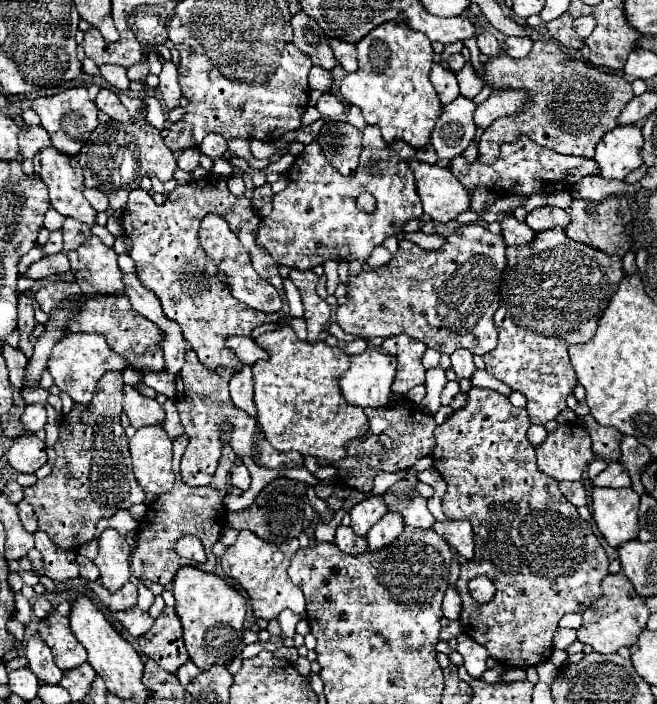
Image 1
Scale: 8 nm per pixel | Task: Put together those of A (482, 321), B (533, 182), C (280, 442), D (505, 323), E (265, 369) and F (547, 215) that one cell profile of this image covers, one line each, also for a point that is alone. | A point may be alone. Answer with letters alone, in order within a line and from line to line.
A
B
C E
D
F

